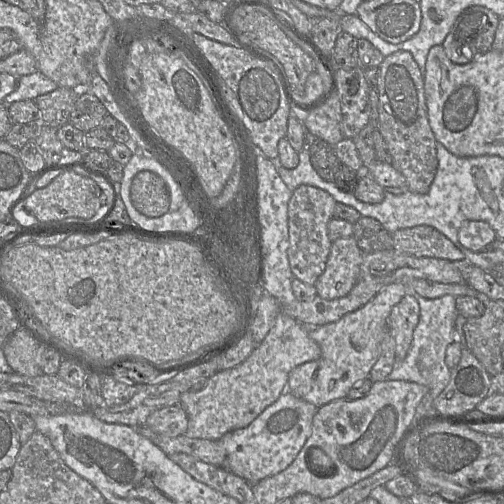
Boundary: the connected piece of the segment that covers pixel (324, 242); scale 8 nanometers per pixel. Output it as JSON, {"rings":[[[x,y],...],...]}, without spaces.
{"rings":[[[300,185],[288,202],[288,260],[293,276],[305,284],[315,285],[324,272],[332,242],[328,237],[328,222],[333,218],[336,201],[326,191],[310,185]]]}

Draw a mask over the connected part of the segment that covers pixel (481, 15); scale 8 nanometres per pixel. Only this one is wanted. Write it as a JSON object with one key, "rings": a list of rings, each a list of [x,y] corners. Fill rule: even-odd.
{"rings":[[[470,6],[464,9],[455,20],[450,32],[441,44],[447,57],[454,64],[467,64],[475,56],[491,49],[500,17],[482,6]]]}

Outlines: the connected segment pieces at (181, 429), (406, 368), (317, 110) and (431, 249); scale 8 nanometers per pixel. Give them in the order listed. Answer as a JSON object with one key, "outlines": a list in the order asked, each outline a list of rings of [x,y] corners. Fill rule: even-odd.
{"outlines":[[[[177,404],[153,412],[145,425],[155,433],[177,437],[185,435],[188,429],[188,416],[183,407]]],[[[409,293],[413,294],[417,299],[420,307],[420,318],[419,322],[413,333],[413,340],[411,347],[403,360],[397,360],[395,356],[395,363],[393,365],[393,369],[388,376],[388,380],[402,380],[407,382],[414,382],[417,384],[424,385],[428,388],[428,393],[425,395],[423,400],[416,408],[414,421],[419,419],[425,413],[435,413],[434,409],[434,400],[439,396],[439,394],[445,389],[447,384],[450,381],[451,377],[451,369],[445,363],[446,357],[446,349],[448,345],[450,345],[456,339],[455,332],[455,320],[459,315],[456,308],[456,297],[452,295],[444,295],[435,299],[427,299],[423,298],[417,293]]],[[[337,91],[330,93],[319,105],[308,112],[303,124],[313,136],[336,145],[344,139],[341,132],[341,105]]],[[[415,226],[392,234],[393,249],[414,257],[465,262],[464,254],[445,235],[431,226]]]]}

